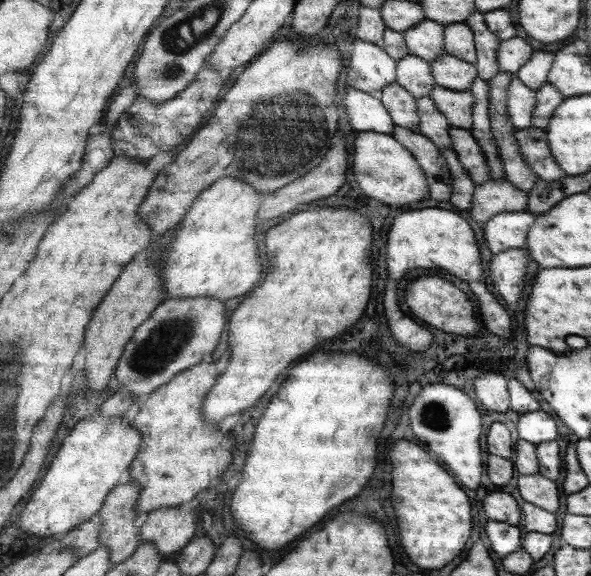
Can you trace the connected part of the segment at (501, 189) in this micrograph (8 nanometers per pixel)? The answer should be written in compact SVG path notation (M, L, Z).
M490 178L482 185L475 185L469 216L481 224L497 213L525 211L527 192L520 191L506 180Z

